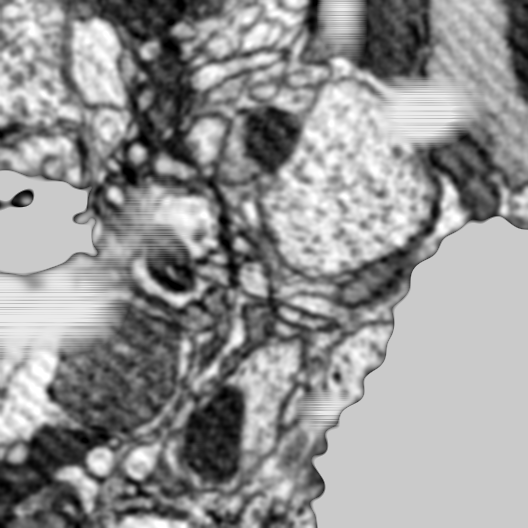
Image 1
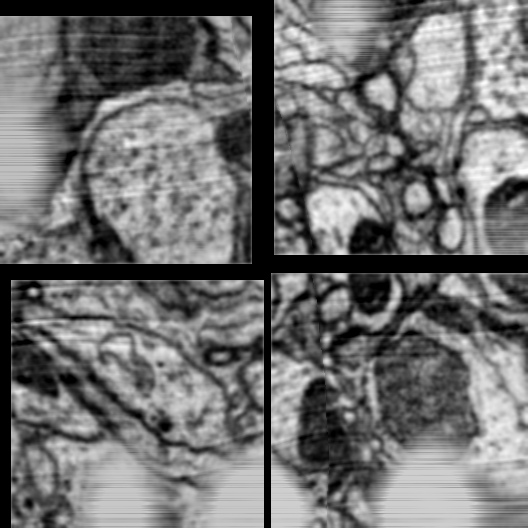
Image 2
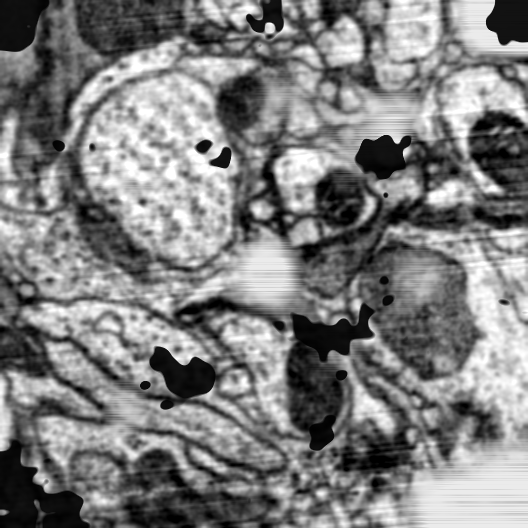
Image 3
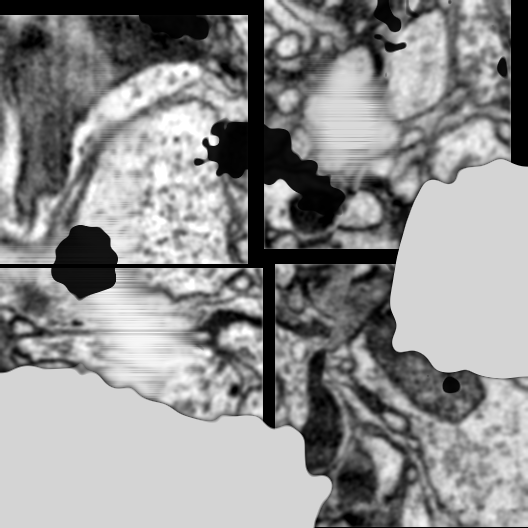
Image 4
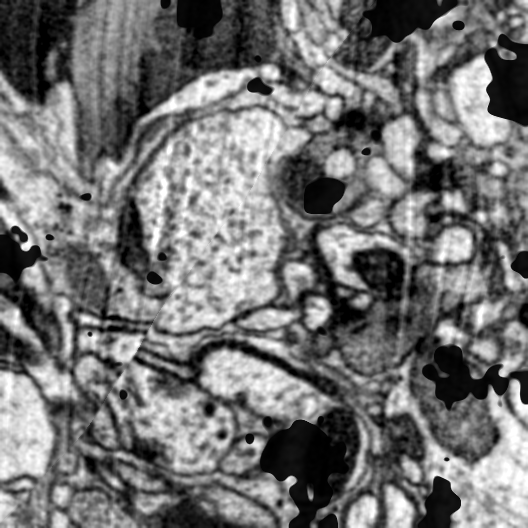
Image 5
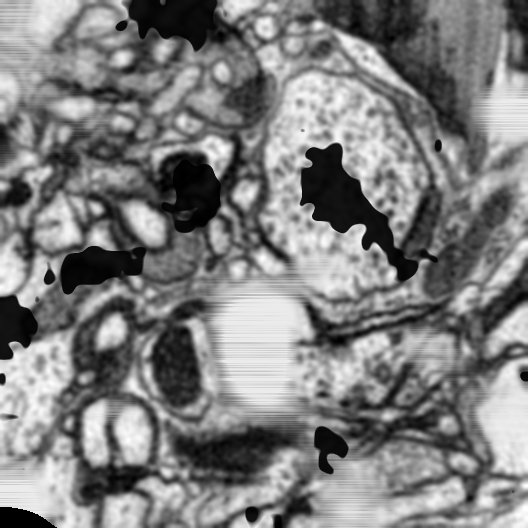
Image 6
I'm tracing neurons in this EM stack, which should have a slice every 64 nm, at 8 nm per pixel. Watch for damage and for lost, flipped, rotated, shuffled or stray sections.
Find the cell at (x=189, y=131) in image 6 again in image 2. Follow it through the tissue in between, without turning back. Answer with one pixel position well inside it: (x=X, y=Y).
(x=326, y=148)

